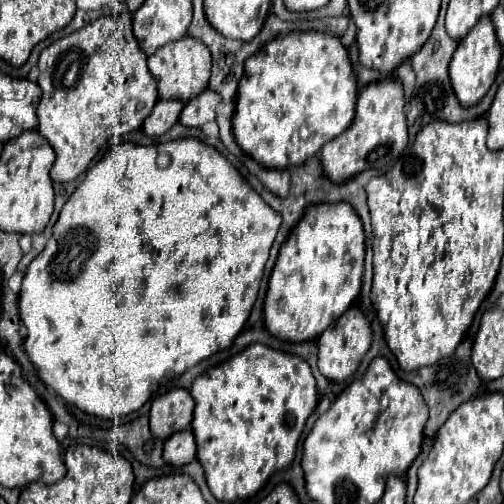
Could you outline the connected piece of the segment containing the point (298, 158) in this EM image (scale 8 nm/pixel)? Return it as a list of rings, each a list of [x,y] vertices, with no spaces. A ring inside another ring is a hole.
[[[290,32],[278,36],[262,46],[248,62],[244,64],[244,78],[238,86],[236,112],[232,118],[232,130],[238,146],[250,154],[256,162],[266,168],[290,168],[300,166],[308,158],[320,152],[320,148],[340,136],[354,118],[356,106],[356,76],[352,72],[352,62],[348,50],[342,46],[340,38],[330,32]],[[308,128],[312,134],[304,138],[302,130]]]

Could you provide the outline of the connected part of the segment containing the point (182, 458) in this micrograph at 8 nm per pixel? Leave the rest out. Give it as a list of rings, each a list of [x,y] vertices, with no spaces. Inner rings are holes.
[[[180,430],[164,442],[164,460],[172,466],[182,466],[196,458],[196,440],[192,430]]]

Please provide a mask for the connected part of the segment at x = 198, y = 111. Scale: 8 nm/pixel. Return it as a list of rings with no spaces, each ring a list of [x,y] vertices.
[[[204,90],[192,100],[184,104],[184,110],[180,114],[180,124],[184,126],[204,126],[206,122],[216,118],[216,108],[220,104],[220,96],[212,90]]]

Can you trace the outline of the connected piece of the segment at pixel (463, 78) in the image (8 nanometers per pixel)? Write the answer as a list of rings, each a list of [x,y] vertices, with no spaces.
[[[482,16],[478,20],[478,24],[470,30],[470,34],[460,40],[456,54],[452,56],[450,78],[452,78],[452,88],[456,90],[456,96],[460,98],[462,106],[472,106],[486,96],[492,82],[496,80],[500,56],[502,56],[502,46],[496,38],[496,30],[492,26],[492,20],[488,16]]]

